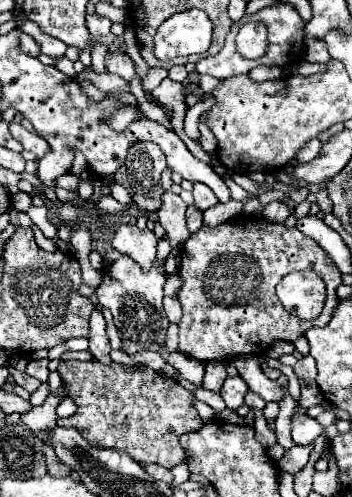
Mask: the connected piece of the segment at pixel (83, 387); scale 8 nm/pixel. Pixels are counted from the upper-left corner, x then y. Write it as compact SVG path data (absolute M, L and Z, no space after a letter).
M67 360L59 364L59 374L69 386L69 398L77 404L77 412L71 418L59 418L57 424L77 428L91 446L127 452L139 464L153 462L165 468L177 466L185 460L179 436L203 426L193 406L193 392L177 384L177 380L165 378L151 368L129 370L115 362L107 366L97 360Z

